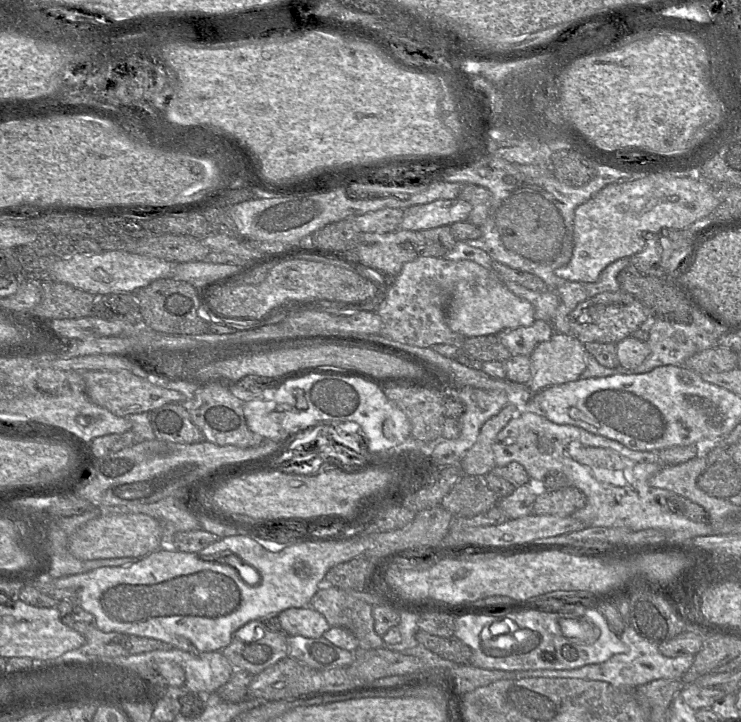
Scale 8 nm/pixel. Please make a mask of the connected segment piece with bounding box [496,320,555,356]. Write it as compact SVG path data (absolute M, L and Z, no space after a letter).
M535 320L531 326L502 330L496 336L512 356L530 356L537 345L550 340L554 333L551 323Z

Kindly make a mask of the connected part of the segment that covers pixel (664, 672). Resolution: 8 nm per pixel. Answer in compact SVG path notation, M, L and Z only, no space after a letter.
M629 624L620 635L621 641L626 645L625 653L614 654L607 661L600 664L585 665L573 670L522 670L522 671L502 671L505 673L523 673L525 678L563 678L582 679L587 681L607 682L615 687L637 687L645 685L658 679L678 678L689 670L692 666L695 655L683 655L676 658L664 656L658 649L658 643L651 642L641 636Z

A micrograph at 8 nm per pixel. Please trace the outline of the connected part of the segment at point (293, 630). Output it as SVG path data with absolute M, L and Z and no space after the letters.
M312 607L288 608L278 614L282 631L288 636L320 638L330 629L325 617Z

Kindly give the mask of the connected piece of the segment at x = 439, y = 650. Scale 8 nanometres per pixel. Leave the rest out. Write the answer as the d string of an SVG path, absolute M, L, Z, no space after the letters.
M419 630L416 640L425 648L443 659L457 665L470 665L471 649L461 640L453 637L438 637Z

